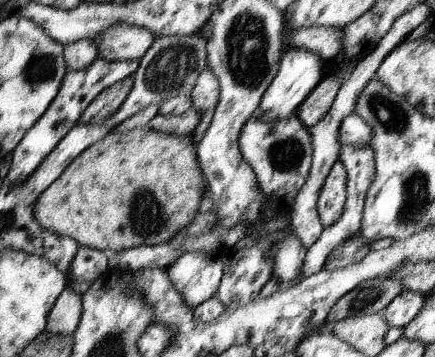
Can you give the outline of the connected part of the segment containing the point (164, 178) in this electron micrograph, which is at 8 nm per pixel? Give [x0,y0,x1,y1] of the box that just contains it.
[35,126,207,254]

